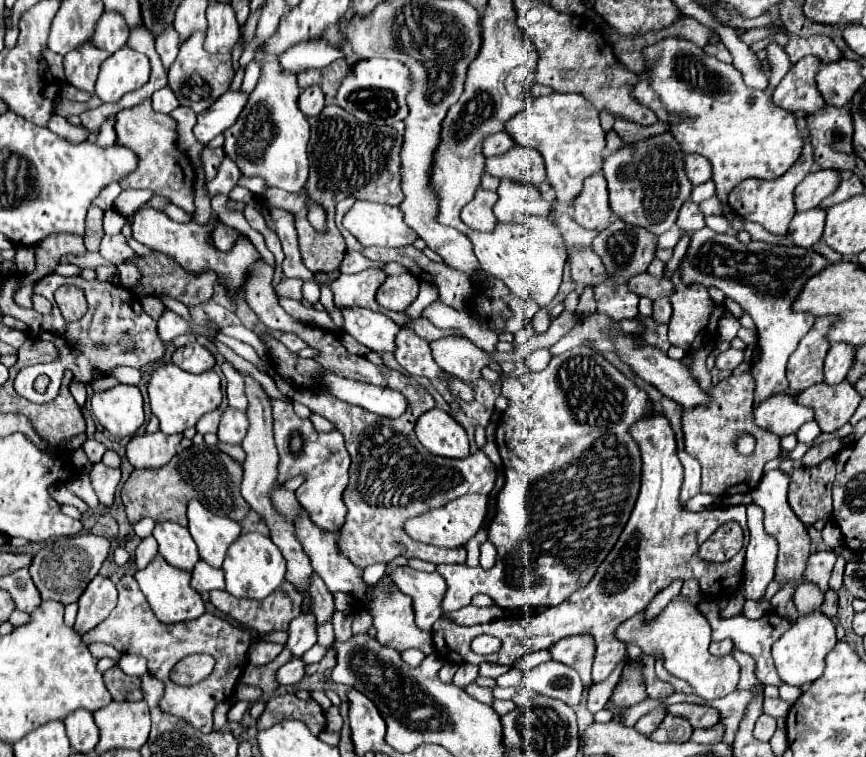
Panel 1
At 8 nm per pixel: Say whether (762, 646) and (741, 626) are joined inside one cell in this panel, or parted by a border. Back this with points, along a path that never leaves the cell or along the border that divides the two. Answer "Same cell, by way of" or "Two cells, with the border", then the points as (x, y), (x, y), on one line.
Same cell, by way of (765, 642)

